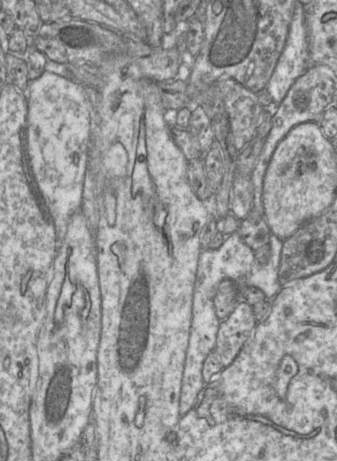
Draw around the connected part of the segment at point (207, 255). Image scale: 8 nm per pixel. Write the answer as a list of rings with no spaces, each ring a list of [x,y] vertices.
[[[234,232],[230,235],[227,235],[225,241],[220,246],[220,248],[215,250],[211,249],[202,250],[199,256],[196,281],[194,285],[191,332],[185,357],[182,386],[180,393],[179,413],[181,416],[185,415],[194,406],[199,392],[204,387],[205,382],[203,381],[202,376],[203,364],[208,354],[213,352],[214,349],[216,348],[216,337],[221,321],[216,316],[213,299],[220,282],[225,279],[232,280],[238,285],[239,294],[240,294],[240,286],[257,287],[265,294],[266,296],[265,300],[272,300],[281,289],[282,286],[279,283],[278,273],[279,273],[279,265],[280,265],[283,241],[280,238],[278,238],[275,234],[271,233],[269,244],[270,244],[270,258],[268,262],[264,265],[259,264],[255,260],[254,250],[252,250],[247,244],[243,242],[238,232]]]

